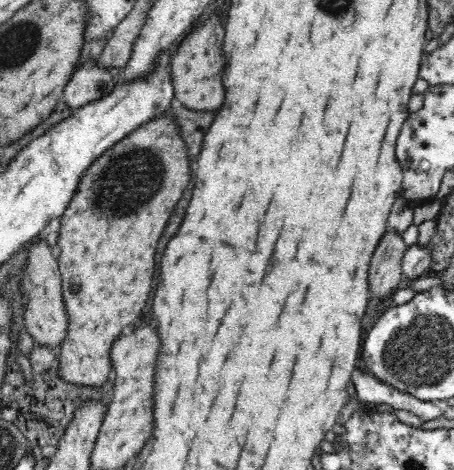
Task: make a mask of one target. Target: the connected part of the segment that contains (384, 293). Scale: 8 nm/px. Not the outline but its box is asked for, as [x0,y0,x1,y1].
[368,231,406,303]

